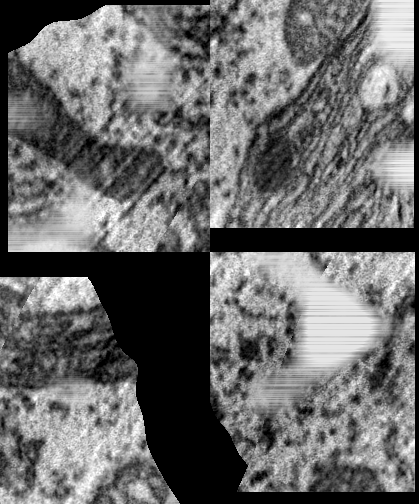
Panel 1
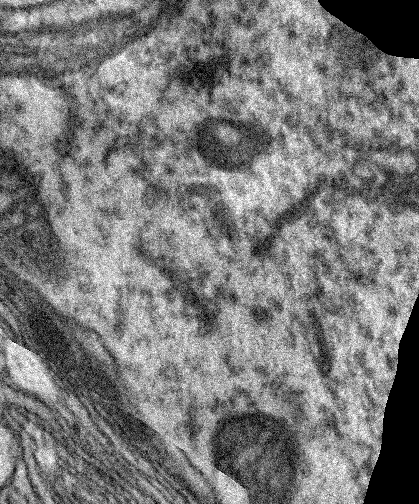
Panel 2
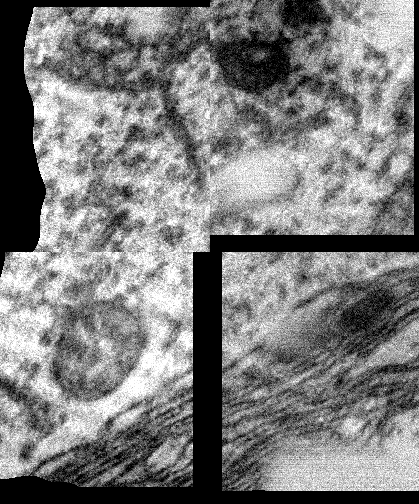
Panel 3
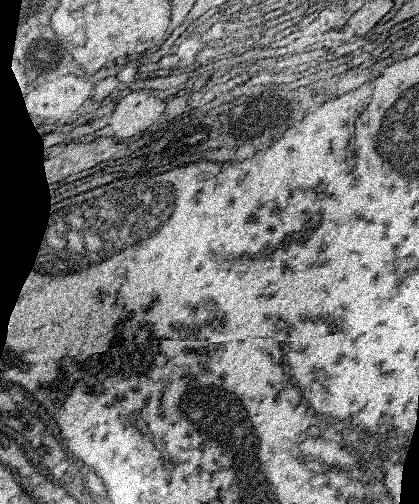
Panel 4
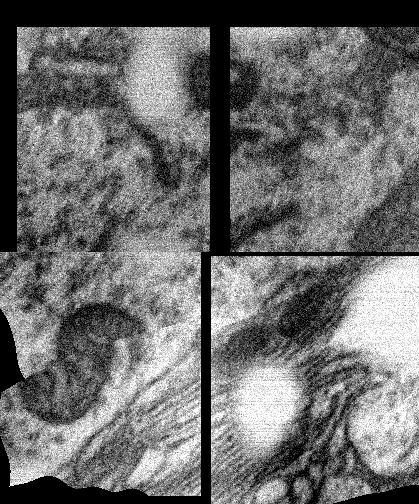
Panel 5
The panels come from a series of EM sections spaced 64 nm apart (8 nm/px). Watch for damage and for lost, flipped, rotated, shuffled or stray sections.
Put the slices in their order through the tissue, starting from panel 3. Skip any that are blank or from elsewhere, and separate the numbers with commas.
3, 2, 5, 4, 1

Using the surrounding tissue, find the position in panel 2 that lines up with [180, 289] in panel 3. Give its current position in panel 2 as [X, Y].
[198, 375]

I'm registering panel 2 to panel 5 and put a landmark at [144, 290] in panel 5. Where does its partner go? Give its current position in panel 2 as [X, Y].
[228, 390]

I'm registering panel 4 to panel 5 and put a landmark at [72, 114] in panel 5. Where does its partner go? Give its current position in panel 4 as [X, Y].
[359, 414]

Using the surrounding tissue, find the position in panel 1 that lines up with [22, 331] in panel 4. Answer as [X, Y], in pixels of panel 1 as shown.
[109, 400]

